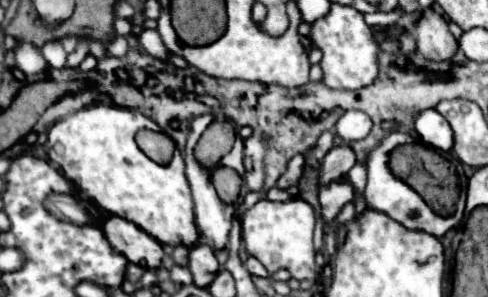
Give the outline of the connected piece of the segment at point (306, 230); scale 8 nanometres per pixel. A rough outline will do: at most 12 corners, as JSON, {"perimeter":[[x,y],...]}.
{"perimeter":[[300,198],[260,200],[242,240],[270,274],[314,280],[316,214]]}

